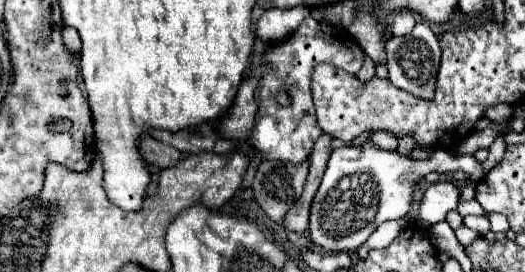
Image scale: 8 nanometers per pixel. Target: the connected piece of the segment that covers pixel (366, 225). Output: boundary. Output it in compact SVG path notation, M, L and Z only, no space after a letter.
M371 140L335 148L311 204L309 232L313 244L331 252L351 252L359 248L377 230L377 226L387 220L401 220L409 214L417 180L429 172L445 174L453 170L463 170L475 182L483 178L481 162L473 156L455 156L441 148L437 148L427 160L401 156L397 150L383 150Z

